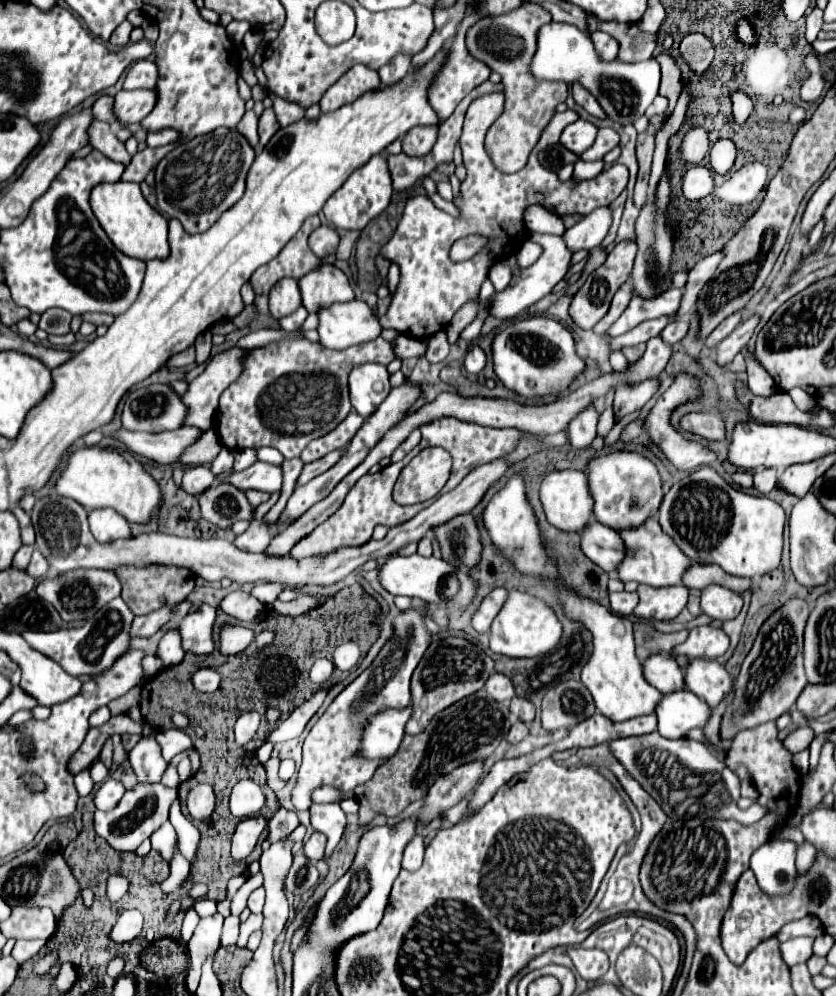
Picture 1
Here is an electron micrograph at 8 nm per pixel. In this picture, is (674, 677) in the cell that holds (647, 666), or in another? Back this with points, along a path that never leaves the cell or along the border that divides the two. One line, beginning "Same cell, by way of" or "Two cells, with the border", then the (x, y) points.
Same cell, by way of (662, 666)

